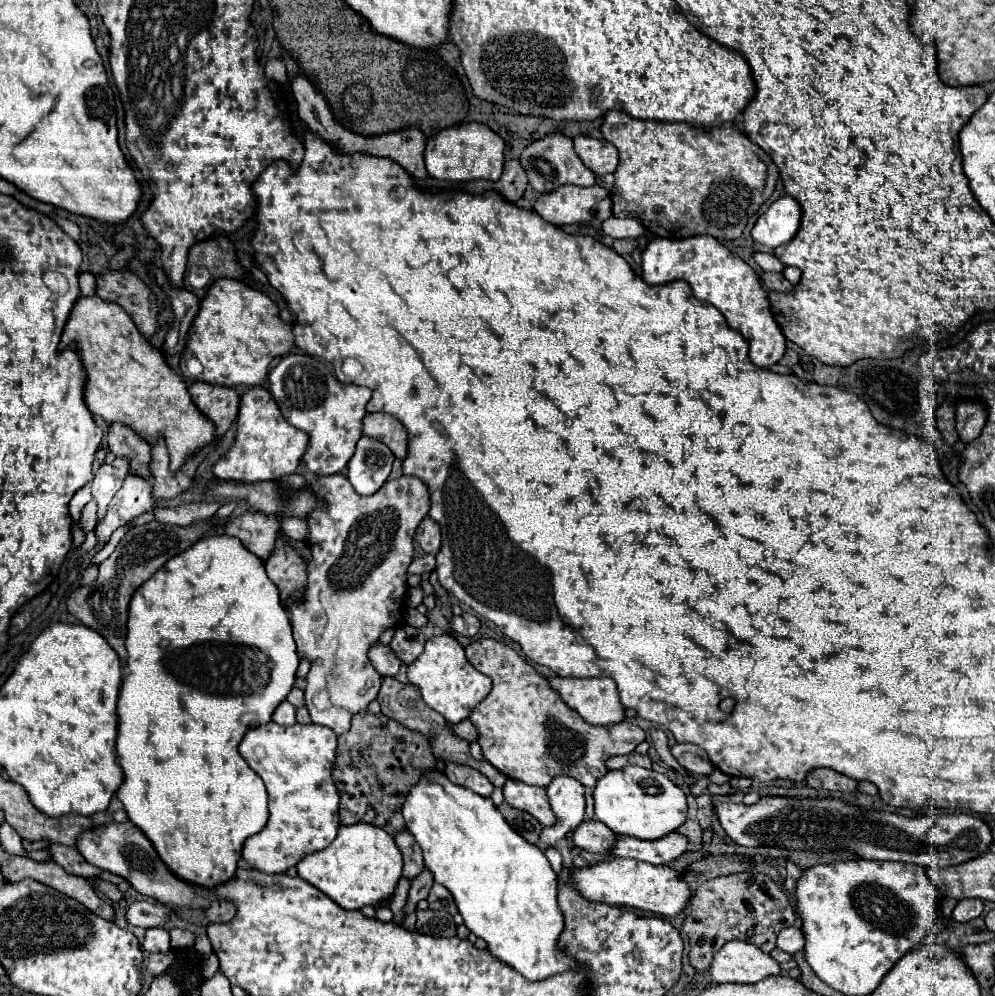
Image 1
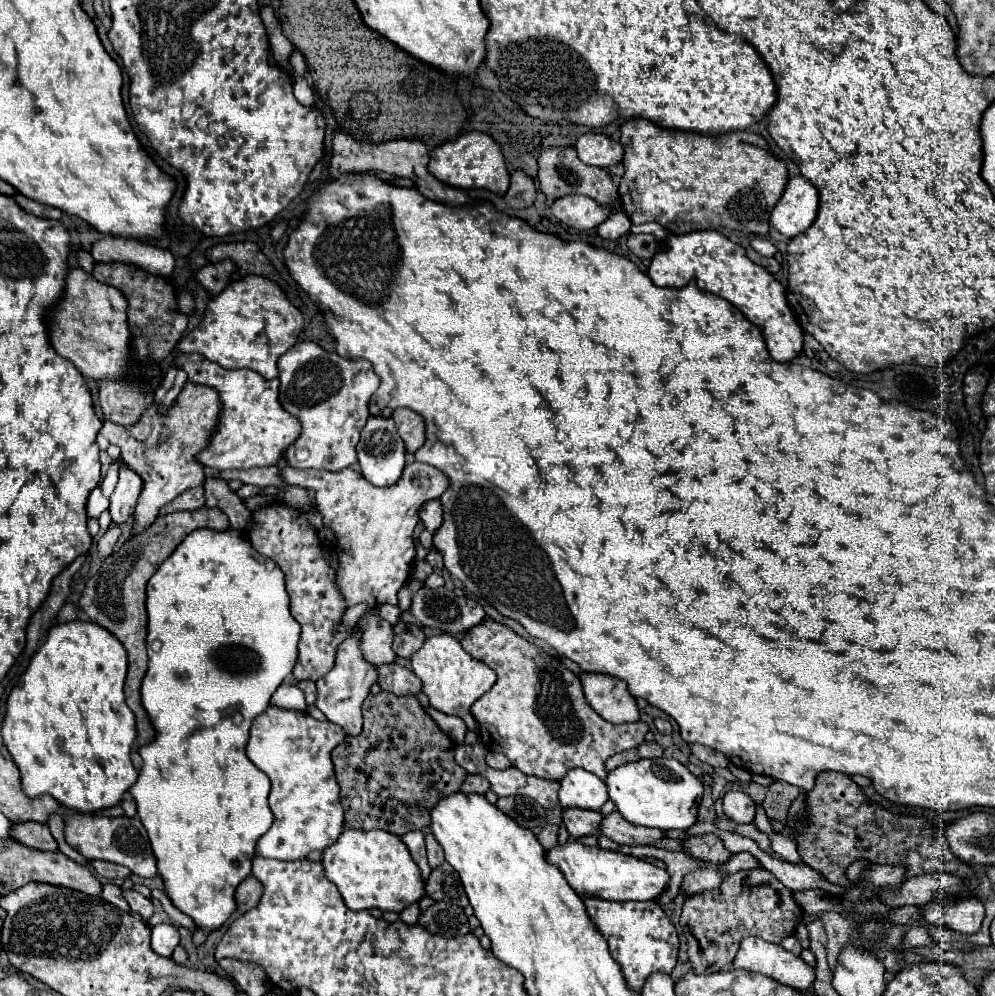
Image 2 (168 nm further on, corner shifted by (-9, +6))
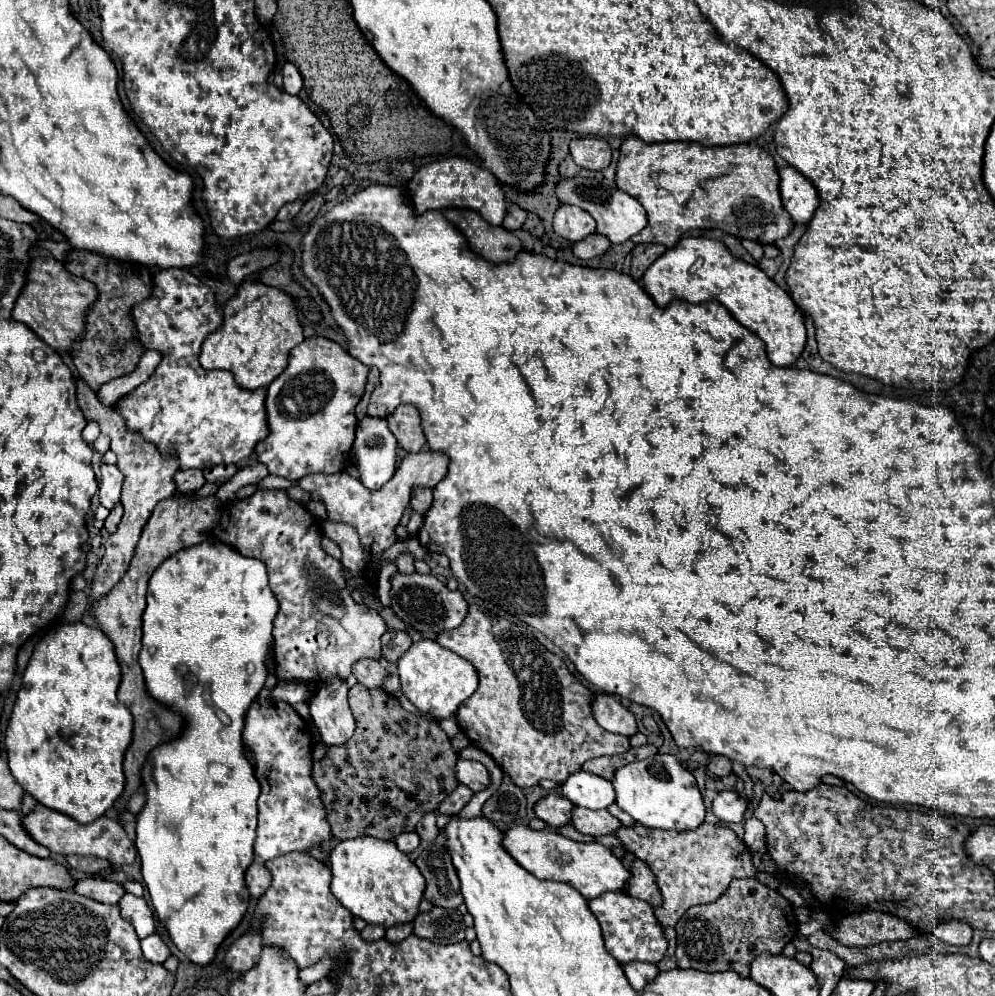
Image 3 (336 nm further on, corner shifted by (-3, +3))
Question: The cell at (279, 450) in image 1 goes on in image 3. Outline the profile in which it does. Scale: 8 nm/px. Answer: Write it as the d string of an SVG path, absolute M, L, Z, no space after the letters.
M185 269L157 271L153 275L151 295L145 301L133 305L131 317L139 343L143 349L159 351L161 363L149 381L135 387L115 403L115 409L125 419L125 427L153 443L161 455L177 455L179 469L205 469L219 463L245 463L253 455L257 441L265 439L269 433L263 407L265 389L241 389L229 371L207 371L199 365L199 349L203 339L223 325L223 309L217 305L213 289Z

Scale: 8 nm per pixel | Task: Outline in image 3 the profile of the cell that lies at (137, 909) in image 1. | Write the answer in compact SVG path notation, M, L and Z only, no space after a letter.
M89 877L89 879L79 879L75 883L75 893L101 901L101 903L117 903L121 895L125 895L125 889L123 885L111 883L103 877Z

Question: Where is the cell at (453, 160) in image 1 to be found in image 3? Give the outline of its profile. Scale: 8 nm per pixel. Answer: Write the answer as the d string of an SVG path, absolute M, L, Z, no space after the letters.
M451 157L423 165L409 179L407 191L411 195L415 215L423 215L433 209L471 209L477 211L491 225L501 225L505 217L505 195L501 185L487 169L479 167L475 161L469 159Z

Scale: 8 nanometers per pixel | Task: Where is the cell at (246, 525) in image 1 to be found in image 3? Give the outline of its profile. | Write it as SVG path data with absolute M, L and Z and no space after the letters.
M185 469L185 471L177 471L175 473L175 485L181 493L189 493L189 491L197 491L205 485L203 473L195 471L195 469Z

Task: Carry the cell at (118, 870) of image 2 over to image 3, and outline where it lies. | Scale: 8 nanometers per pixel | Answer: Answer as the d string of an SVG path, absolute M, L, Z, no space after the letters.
M69 855L65 857L69 867L81 871L81 873L87 873L87 875L93 875L105 867L109 867L109 861L105 859L99 859L99 857L79 857L79 855Z

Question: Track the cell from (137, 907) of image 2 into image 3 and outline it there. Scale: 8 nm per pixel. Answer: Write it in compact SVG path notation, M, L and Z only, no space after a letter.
M125 893L123 899L119 901L119 905L121 905L121 917L133 925L139 939L155 933L151 909L143 897L135 897L131 893Z

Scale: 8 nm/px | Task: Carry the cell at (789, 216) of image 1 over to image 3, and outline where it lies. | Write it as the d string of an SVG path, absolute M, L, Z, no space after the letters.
M785 167L783 171L779 171L779 177L779 193L783 199L783 207L791 213L793 223L809 223L819 205L817 189L805 175L801 175L793 167Z

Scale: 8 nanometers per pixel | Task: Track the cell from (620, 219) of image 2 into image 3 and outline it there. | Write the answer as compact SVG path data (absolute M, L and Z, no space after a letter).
M587 235L585 239L581 239L579 243L575 243L573 247L573 255L579 259L593 259L597 255L601 255L605 249L609 247L609 241L603 235Z

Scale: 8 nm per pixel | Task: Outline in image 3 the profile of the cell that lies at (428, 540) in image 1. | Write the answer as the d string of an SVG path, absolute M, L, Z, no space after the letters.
M417 487L417 489L411 493L409 505L411 505L415 511L419 511L421 515L425 515L425 511L431 507L431 501L433 501L431 489L427 489L427 487Z

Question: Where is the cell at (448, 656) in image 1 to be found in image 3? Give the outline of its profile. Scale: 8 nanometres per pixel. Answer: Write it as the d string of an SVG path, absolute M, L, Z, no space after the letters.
M431 639L417 641L409 647L407 653L399 659L399 677L401 677L401 691L403 695L421 711L427 715L433 715L435 719L447 719L453 717L457 707L477 689L479 679L477 671L471 667L469 661L455 655L453 651L441 647L439 643Z

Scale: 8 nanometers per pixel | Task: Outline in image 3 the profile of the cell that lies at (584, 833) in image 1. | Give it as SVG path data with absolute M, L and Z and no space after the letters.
M549 793L547 797L539 799L539 801L535 803L535 807L533 807L535 815L537 815L539 819L543 819L543 821L545 821L549 827L553 827L553 829L569 823L569 819L571 819L571 809L573 809L573 803L571 803L567 797L559 795L559 793Z

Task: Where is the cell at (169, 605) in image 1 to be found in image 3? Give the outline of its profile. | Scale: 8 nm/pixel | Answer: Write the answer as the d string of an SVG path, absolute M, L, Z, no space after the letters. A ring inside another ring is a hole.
M203 541L195 547L187 547L175 555L171 555L169 559L165 559L155 573L149 579L149 587L147 587L147 607L143 611L143 647L139 653L139 665L143 669L145 675L145 683L149 693L163 701L165 705L169 705L171 709L183 713L183 717L187 719L187 729L183 731L183 735L163 747L157 747L155 751L151 751L145 769L143 769L143 787L145 787L146 803L143 811L137 815L137 851L141 855L141 871L143 871L143 881L151 893L151 903L159 915L159 919L163 921L171 941L175 943L175 947L195 965L199 967L207 967L217 953L217 947L223 943L223 939L241 923L243 915L247 913L251 895L247 895L247 887L243 883L245 879L245 869L251 865L255 853L253 853L253 841L255 841L255 829L257 829L257 797L259 797L259 783L255 779L253 767L247 761L245 753L243 753L243 741L241 741L241 731L243 731L243 723L245 723L245 713L249 709L249 705L253 703L253 699L259 695L259 691L265 685L267 679L267 669L265 669L265 659L269 653L269 647L273 643L273 619L277 615L277 599L273 597L269 583L267 583L267 569L259 559L251 559L251 557L243 557L241 553L237 553L233 547L219 543L219 541ZM247 663L253 663L255 671L249 673L247 671ZM177 665L187 665L189 673L187 675L179 675L177 673ZM205 685L209 685L209 697L211 703L205 701L203 691ZM185 797L187 805L183 807L181 799ZM173 801L179 801L177 805Z

